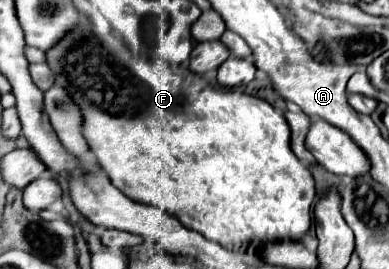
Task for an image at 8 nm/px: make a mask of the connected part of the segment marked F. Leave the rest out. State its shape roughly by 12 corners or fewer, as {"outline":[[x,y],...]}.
{"outline":[[51,51],[129,199],[233,253],[301,241],[315,179],[267,101]]}

